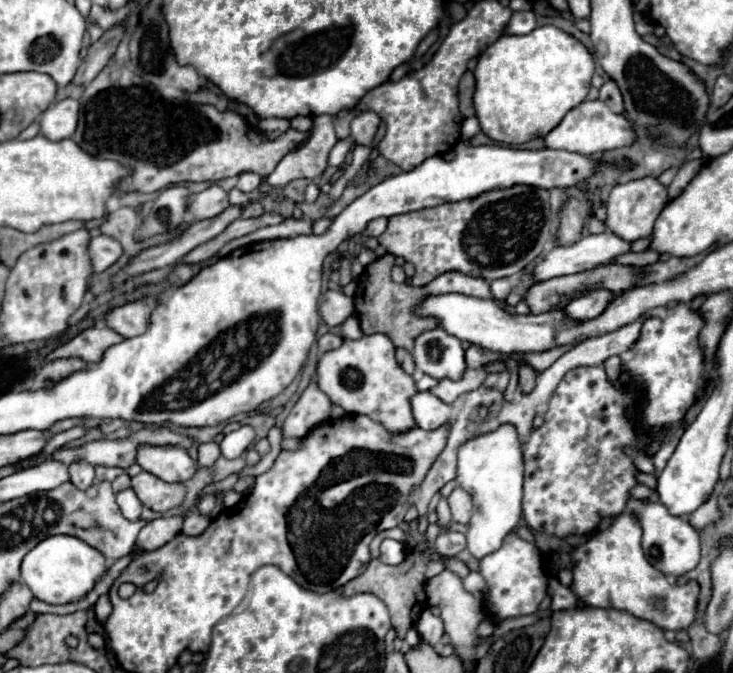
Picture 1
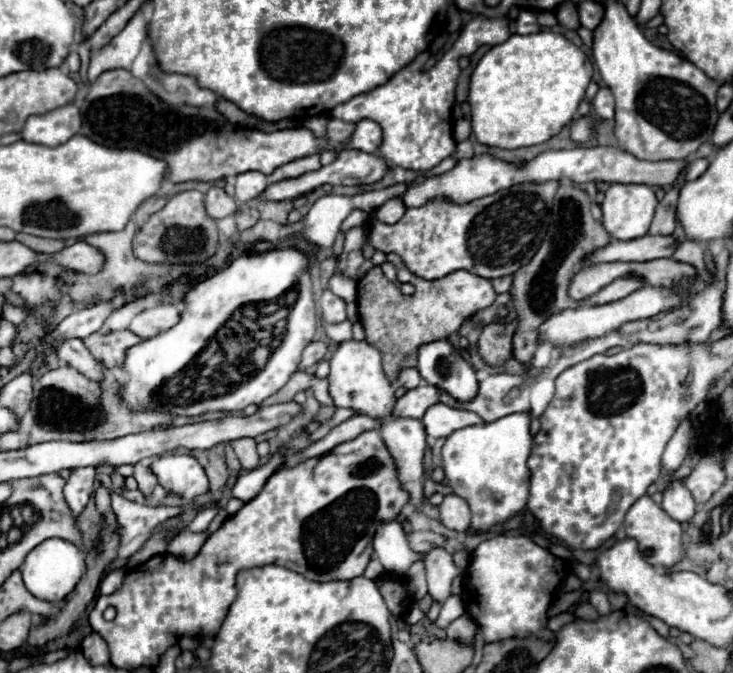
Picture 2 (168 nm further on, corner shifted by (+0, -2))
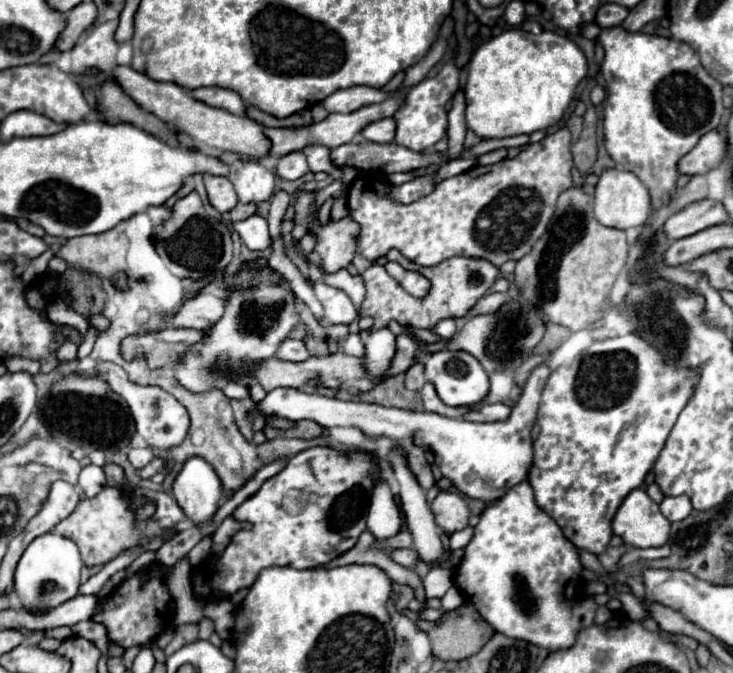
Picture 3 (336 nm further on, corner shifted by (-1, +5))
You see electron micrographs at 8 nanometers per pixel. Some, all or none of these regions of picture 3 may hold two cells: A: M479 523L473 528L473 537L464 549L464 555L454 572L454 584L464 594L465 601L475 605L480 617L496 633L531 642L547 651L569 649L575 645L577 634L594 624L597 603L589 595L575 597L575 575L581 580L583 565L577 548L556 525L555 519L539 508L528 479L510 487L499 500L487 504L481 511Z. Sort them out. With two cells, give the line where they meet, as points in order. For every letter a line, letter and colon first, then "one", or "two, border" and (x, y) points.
A: one

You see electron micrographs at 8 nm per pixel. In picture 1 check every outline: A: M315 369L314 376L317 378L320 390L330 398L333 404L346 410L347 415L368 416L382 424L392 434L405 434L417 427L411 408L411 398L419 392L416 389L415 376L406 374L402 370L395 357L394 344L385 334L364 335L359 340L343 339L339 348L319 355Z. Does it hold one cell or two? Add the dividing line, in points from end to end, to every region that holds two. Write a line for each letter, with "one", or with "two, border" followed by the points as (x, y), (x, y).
A: one

